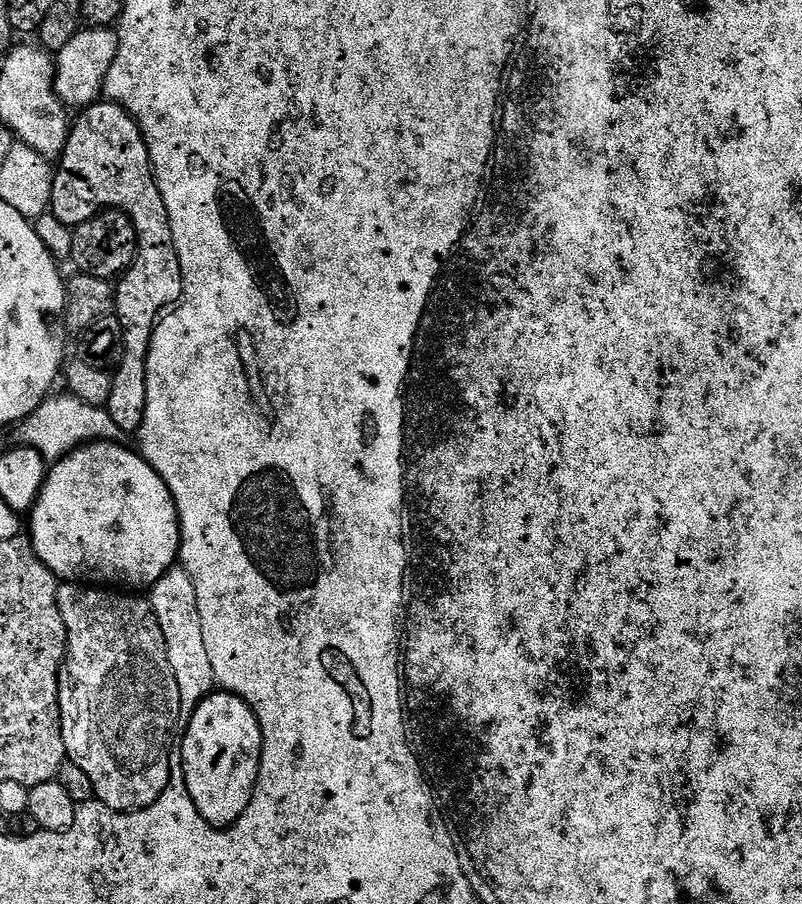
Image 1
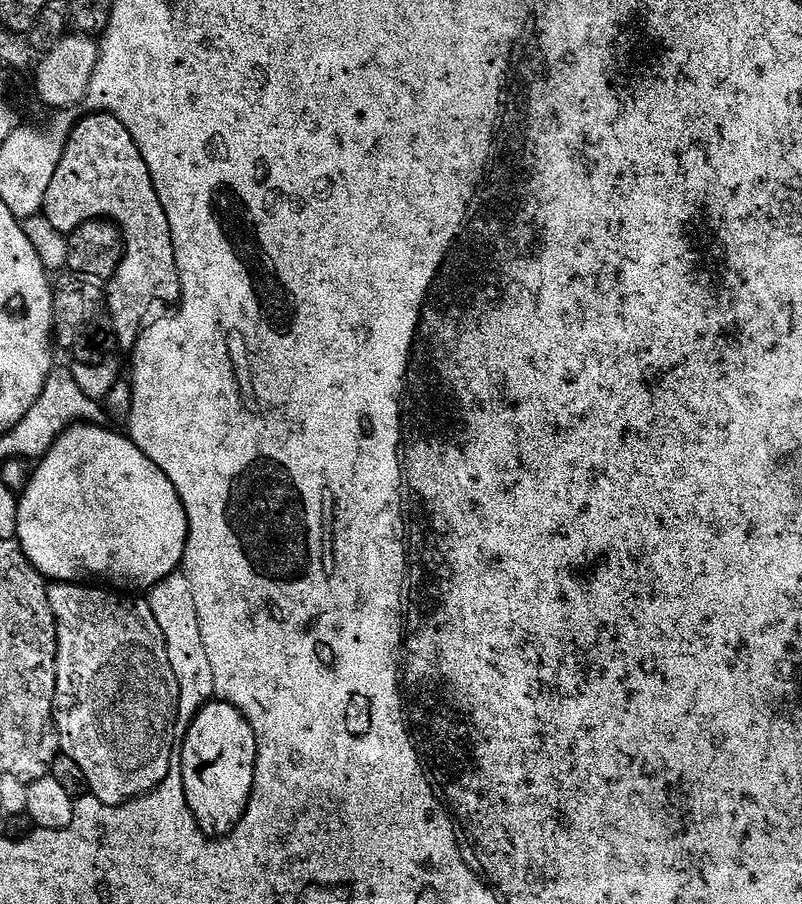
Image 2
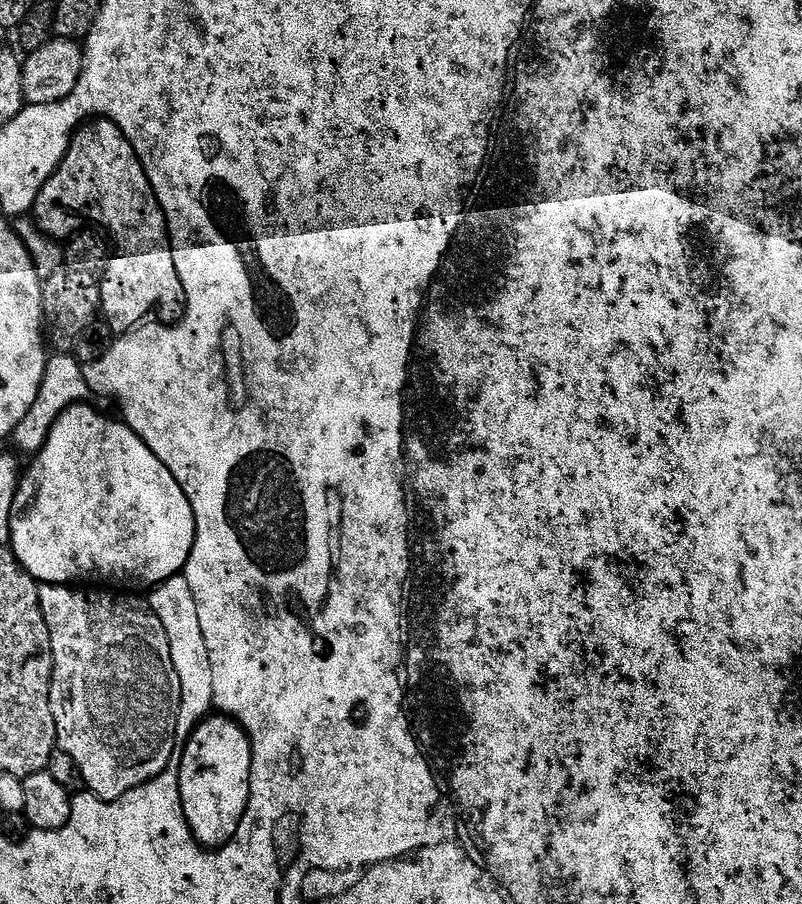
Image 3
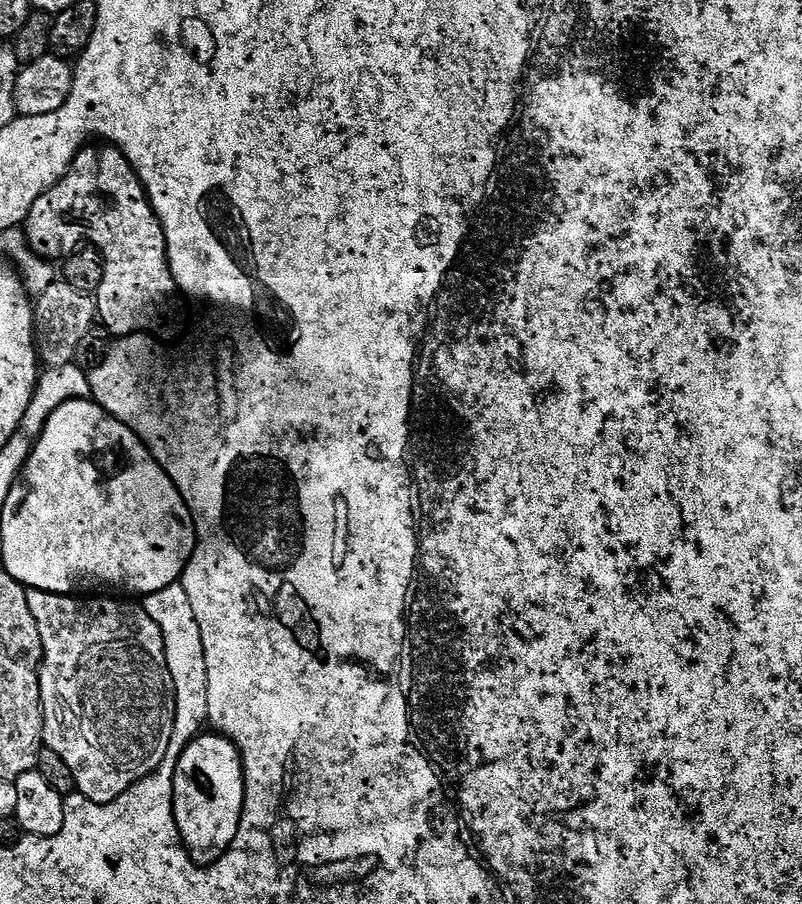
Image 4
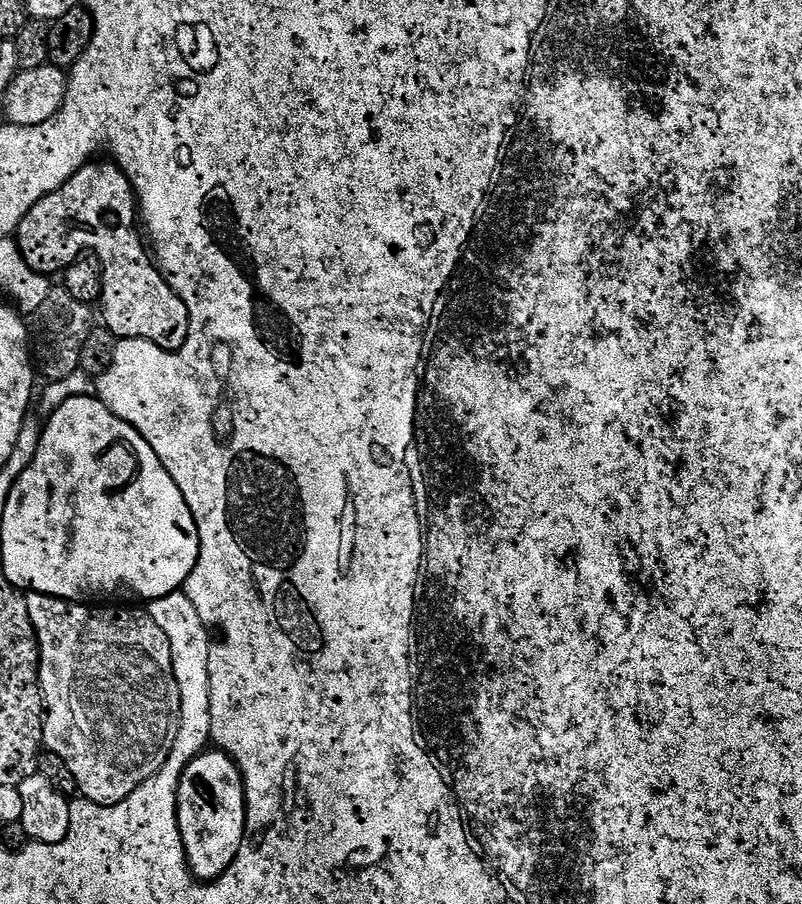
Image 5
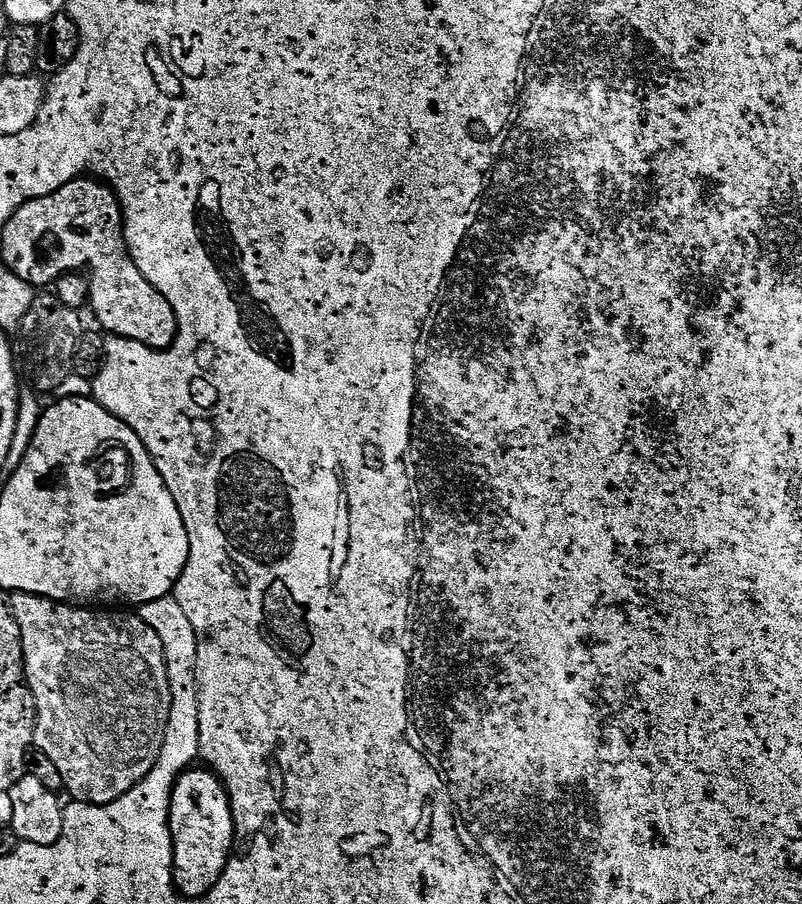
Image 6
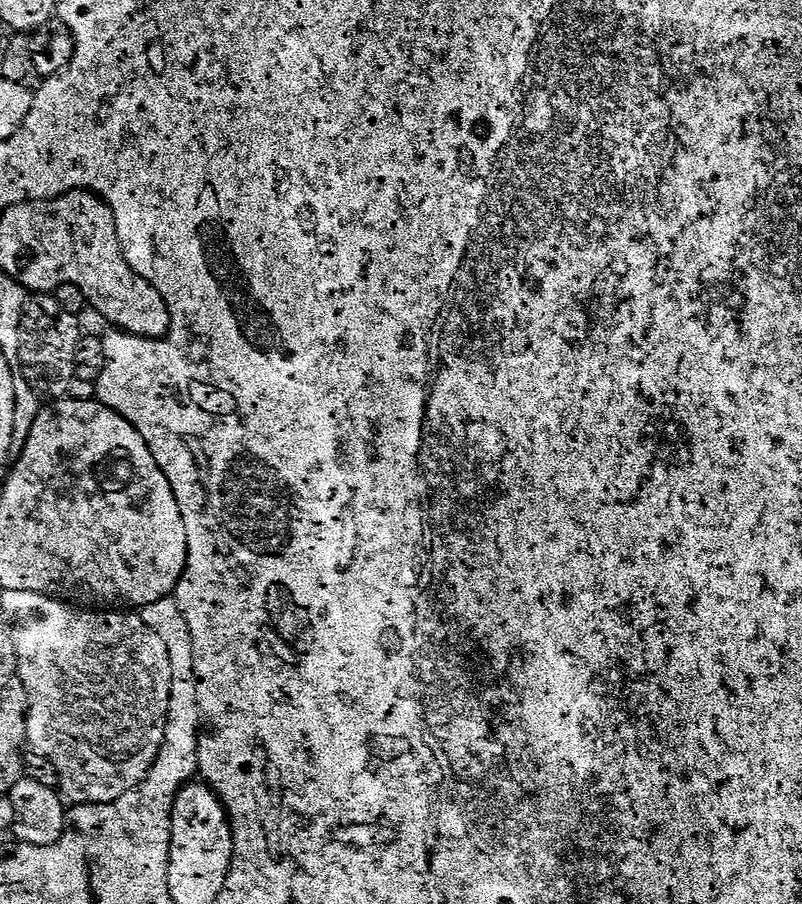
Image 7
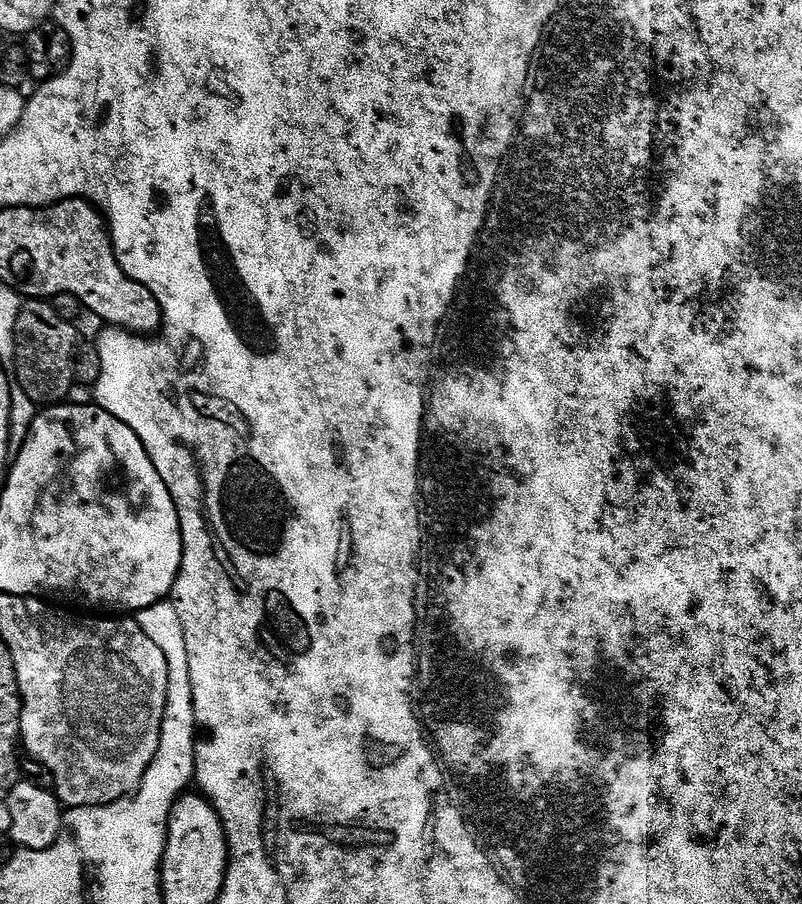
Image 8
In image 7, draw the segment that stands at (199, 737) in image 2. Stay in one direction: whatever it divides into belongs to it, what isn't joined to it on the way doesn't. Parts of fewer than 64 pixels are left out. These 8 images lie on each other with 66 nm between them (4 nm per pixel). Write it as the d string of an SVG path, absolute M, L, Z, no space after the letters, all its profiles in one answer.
M188 782L183 785L180 791L175 795L172 811L170 813L170 827L168 830L169 838L169 868L171 876L190 876L188 884L204 884L200 882L202 878L192 878L192 876L202 876L202 868L210 870L210 864L204 864L204 858L208 860L208 856L212 854L212 862L216 862L216 872L214 872L214 880L216 874L222 874L224 865L231 863L232 860L232 830L228 827L228 817L224 810L224 805L216 799L215 792L203 782Z

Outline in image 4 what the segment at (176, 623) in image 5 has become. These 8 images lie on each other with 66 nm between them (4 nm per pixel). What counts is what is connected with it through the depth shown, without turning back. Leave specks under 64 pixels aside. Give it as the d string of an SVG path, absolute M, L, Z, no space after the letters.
M180 582L143 597L142 606L158 622L159 629L162 630L171 680L177 686L175 726L164 759L164 770L152 772L119 797L121 800L128 800L128 796L132 796L132 820L140 820L140 852L156 852L156 860L164 860L164 872L172 872L172 864L168 864L168 860L172 860L172 852L180 852L180 856L189 856L173 814L173 776L176 775L177 762L185 746L201 733L201 726L207 721L206 656L200 626L188 593Z

